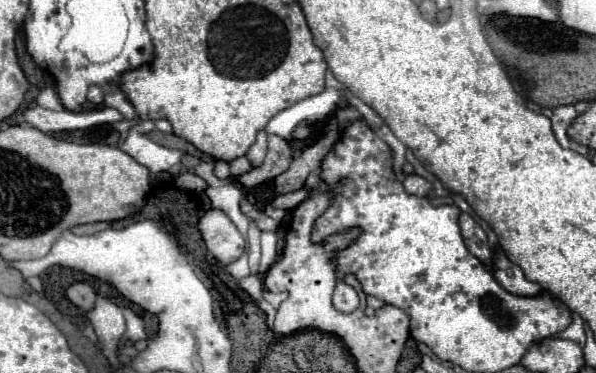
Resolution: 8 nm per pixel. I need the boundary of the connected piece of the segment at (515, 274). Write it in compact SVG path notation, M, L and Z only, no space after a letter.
M501 249L495 251L495 259L493 259L493 275L497 277L497 281L503 285L505 291L509 291L511 295L519 295L519 297L535 297L539 295L543 289L539 283L527 281L521 267L511 263L507 259L505 253L501 253Z

